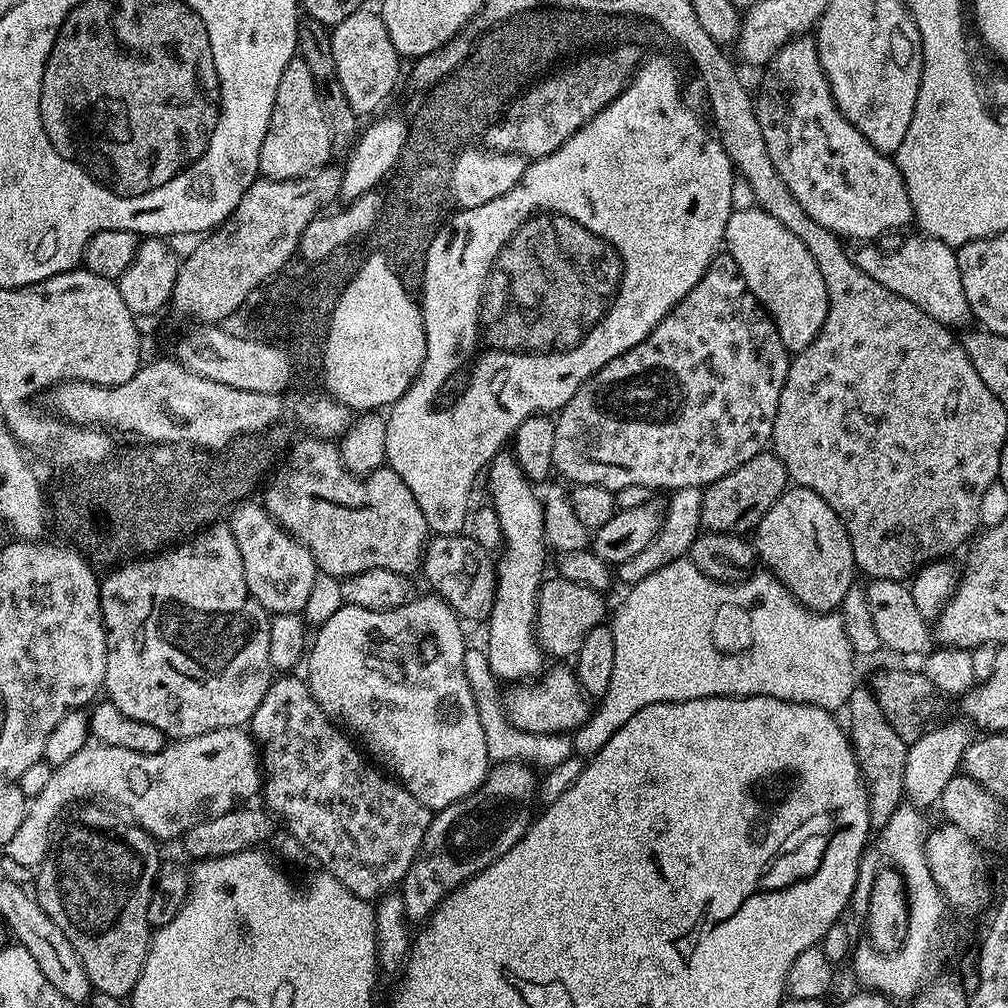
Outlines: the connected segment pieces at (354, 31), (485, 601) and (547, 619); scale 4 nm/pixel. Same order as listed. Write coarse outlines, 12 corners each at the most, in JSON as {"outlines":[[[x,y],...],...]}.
{"outlines":[[[361,6],[330,32],[338,82],[357,114],[400,80],[379,11]],[[433,535],[422,576],[465,621],[487,621],[496,565],[471,535]],[[559,578],[540,586],[536,640],[575,657],[605,623],[604,599]]]}

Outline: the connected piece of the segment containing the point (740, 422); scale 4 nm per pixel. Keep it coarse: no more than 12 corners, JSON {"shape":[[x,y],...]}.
{"shape":[[715,256],[555,413],[573,485],[703,489],[771,445],[788,347]]}

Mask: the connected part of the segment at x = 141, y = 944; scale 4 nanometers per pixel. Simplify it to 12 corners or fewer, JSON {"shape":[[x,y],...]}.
{"shape":[[64,832],[34,879],[93,989],[131,997],[153,889],[128,848]]}

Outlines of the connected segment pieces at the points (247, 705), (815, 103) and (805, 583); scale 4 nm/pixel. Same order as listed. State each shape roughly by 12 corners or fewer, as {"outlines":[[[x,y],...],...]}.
{"outlines":[[[227,523],[100,580],[103,691],[187,740],[251,721],[270,614]],[[815,39],[754,96],[766,154],[818,226],[913,223],[891,155],[842,114]],[[814,490],[756,523],[759,563],[811,612],[857,583],[850,538]]]}

